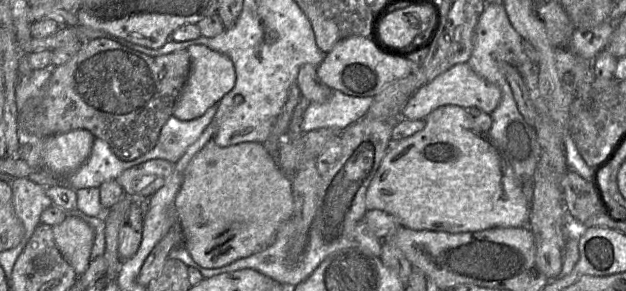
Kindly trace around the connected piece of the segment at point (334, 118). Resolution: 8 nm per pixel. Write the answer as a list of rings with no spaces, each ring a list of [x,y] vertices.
[[[333,91],[324,103],[311,102],[303,114],[301,131],[307,133],[321,128],[345,130],[361,119],[373,97],[354,97]]]

